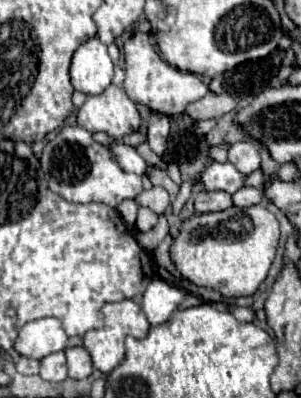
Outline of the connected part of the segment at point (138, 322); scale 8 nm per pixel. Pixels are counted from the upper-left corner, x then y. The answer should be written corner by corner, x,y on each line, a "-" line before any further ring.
120,300
120,302
104,304
102,312
104,312
104,326
86,332
84,348
90,352
94,366
100,372
110,374
124,358
124,340
126,340
126,336
144,338
148,334
148,330
150,330
150,322
148,322
146,314
142,312
142,308
136,302
132,302
132,300

